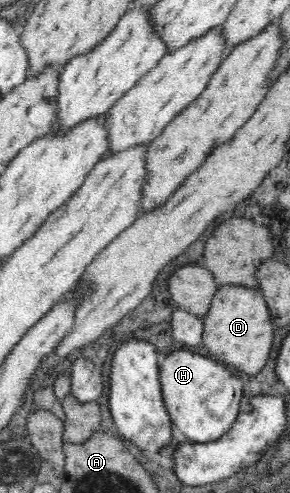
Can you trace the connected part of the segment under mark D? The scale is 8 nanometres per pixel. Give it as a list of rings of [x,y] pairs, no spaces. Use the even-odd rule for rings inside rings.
[[[228,284],[215,291],[206,315],[203,315],[202,343],[206,351],[228,367],[236,367],[248,375],[256,375],[268,361],[272,351],[271,315],[258,287]]]

